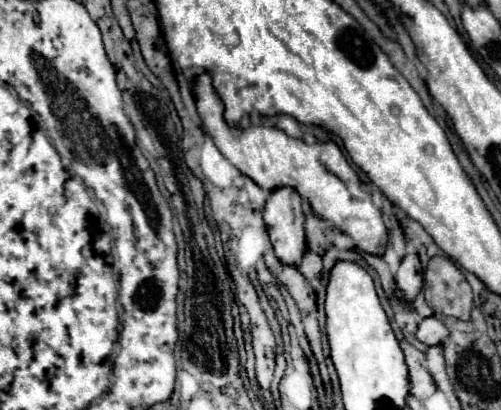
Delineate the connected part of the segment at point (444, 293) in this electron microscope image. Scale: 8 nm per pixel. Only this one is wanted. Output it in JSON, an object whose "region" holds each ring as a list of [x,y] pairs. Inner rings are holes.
{"region":[[[432,257],[428,261],[422,291],[426,301],[432,305],[434,313],[452,315],[462,321],[470,319],[470,311],[474,307],[472,289],[452,259]]]}

